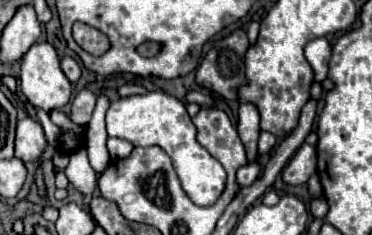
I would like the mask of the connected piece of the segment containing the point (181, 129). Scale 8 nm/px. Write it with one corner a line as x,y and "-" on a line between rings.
149,91
145,95
131,95
131,97
113,101
107,111
107,133
109,137
119,137
133,143
135,147
157,145
165,149
167,155
173,159
183,191
189,195
189,199
195,205
207,207
207,205
213,205
221,197
225,189
227,173
223,165
215,157
211,157
207,149
203,149
197,143
195,139
197,131
191,123
191,117
185,105
177,97
163,91

